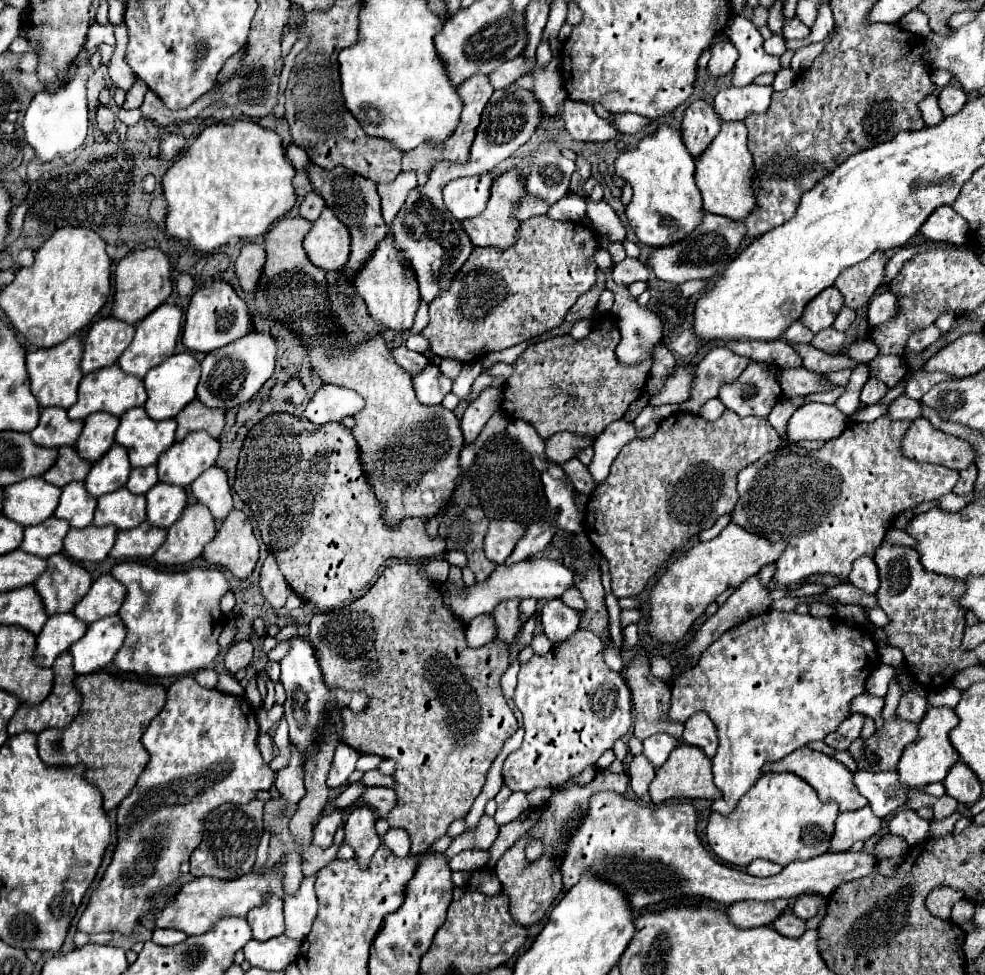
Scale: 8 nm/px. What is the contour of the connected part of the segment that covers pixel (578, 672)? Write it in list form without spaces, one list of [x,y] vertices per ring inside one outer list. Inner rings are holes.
[[[578,630],[562,644],[552,646],[544,656],[532,656],[522,664],[518,674],[518,688],[514,696],[516,708],[524,716],[524,742],[520,750],[512,752],[504,762],[504,784],[512,792],[530,792],[534,788],[556,788],[578,776],[586,766],[612,748],[632,728],[632,702],[626,680],[608,668],[602,658],[602,640],[590,630]]]

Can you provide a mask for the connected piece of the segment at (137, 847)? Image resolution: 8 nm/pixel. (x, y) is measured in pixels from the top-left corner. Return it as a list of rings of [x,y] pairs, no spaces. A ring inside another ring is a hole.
[[[192,674],[178,678],[168,688],[168,700],[162,712],[150,722],[142,736],[142,744],[150,754],[150,762],[138,778],[132,792],[118,806],[118,846],[104,878],[94,890],[86,912],[78,922],[78,930],[120,932],[132,936],[136,922],[152,910],[156,894],[178,882],[180,864],[186,862],[192,850],[202,842],[204,820],[220,804],[248,804],[258,792],[270,790],[276,774],[262,760],[258,750],[258,722],[256,710],[244,698],[224,694],[216,688],[202,688]]]

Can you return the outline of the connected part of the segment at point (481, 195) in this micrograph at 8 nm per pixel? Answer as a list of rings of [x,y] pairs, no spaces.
[[[484,172],[480,176],[468,176],[448,182],[444,188],[444,204],[454,214],[456,220],[470,220],[482,214],[490,198],[494,172]]]

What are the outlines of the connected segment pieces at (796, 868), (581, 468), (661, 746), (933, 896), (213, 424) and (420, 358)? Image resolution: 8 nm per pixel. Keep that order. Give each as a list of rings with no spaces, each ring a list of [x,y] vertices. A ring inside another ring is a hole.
[[[612,792],[594,794],[588,816],[568,842],[568,852],[562,862],[564,890],[570,890],[588,868],[594,868],[604,880],[624,888],[632,906],[638,910],[678,896],[704,896],[730,906],[740,900],[778,900],[798,898],[802,894],[830,896],[838,886],[868,876],[876,866],[872,854],[848,850],[828,852],[804,862],[796,860],[772,878],[756,878],[714,860],[700,842],[696,823],[697,814],[692,804],[646,808]]]
[[[570,460],[564,464],[564,468],[568,470],[568,476],[572,478],[572,484],[576,486],[576,490],[584,496],[590,496],[596,490],[596,482],[592,478],[592,474],[588,472],[588,468],[580,462],[580,460]]]
[[[654,734],[652,738],[644,740],[644,756],[654,764],[654,768],[660,768],[670,752],[678,746],[678,740],[670,734]]]
[[[938,886],[934,888],[928,898],[926,898],[926,908],[930,914],[938,916],[938,918],[950,918],[952,906],[964,898],[964,894],[956,888],[948,888],[948,886]]]
[[[192,400],[178,416],[178,430],[176,430],[176,440],[184,440],[184,436],[188,432],[196,432],[196,430],[206,430],[208,434],[212,434],[214,438],[220,436],[226,418],[224,418],[224,410],[220,408],[208,408],[204,406],[200,400]]]
[[[398,346],[392,350],[396,362],[410,374],[410,376],[416,376],[418,372],[424,370],[424,366],[428,364],[428,358],[424,354],[418,354],[418,352],[412,352],[408,350],[406,346]]]

